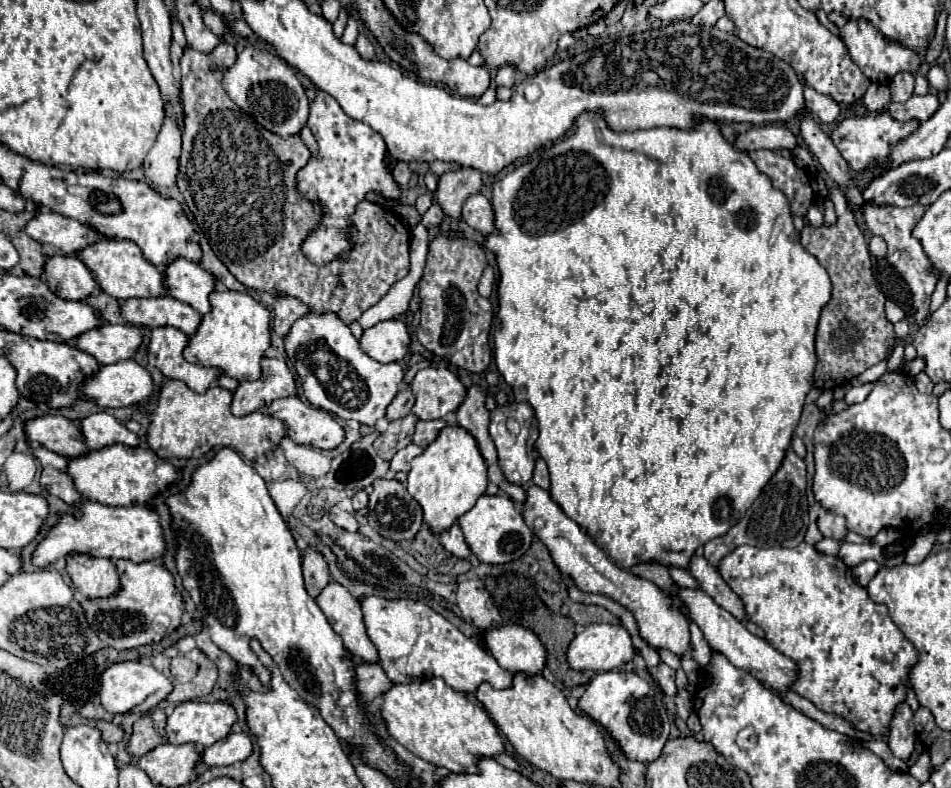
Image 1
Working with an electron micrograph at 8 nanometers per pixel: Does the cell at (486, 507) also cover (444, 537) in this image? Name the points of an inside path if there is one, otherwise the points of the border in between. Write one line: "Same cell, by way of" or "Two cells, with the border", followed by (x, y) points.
Two cells, with the border (457, 521), (463, 531), (465, 542), (469, 546), (473, 558)

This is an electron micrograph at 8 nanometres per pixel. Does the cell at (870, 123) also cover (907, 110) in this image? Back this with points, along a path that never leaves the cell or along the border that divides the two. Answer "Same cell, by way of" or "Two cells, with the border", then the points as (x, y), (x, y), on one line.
Two cells, with the border (886, 109), (890, 111), (890, 115), (893, 116), (894, 119), (900, 121), (917, 119), (920, 123)

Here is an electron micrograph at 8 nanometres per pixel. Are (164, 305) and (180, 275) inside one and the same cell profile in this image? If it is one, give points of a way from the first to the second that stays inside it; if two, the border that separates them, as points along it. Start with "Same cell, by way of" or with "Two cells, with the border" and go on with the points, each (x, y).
Two cells, with the border (165, 293), (181, 302), (185, 302), (185, 304), (189, 304), (189, 306), (192, 306), (202, 315)

